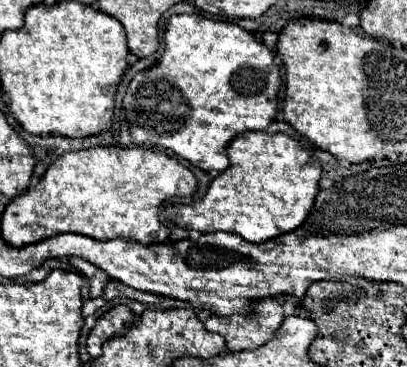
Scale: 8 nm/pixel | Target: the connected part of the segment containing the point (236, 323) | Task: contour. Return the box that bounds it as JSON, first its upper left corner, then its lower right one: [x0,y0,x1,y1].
[205,295,287,351]

